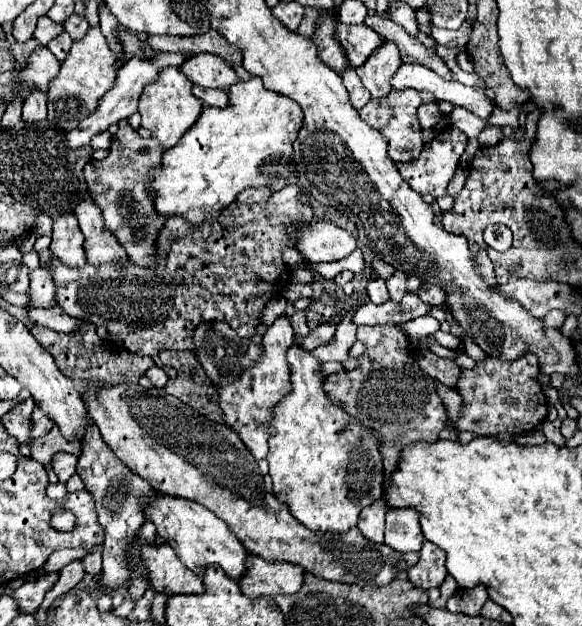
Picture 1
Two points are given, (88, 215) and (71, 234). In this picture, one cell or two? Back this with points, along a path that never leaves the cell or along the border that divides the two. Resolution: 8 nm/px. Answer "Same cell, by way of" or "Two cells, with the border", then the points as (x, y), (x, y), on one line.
Two cells, with the border (74, 212), (74, 214), (77, 216), (79, 227), (81, 228), (82, 234), (84, 235), (83, 247), (88, 262)

